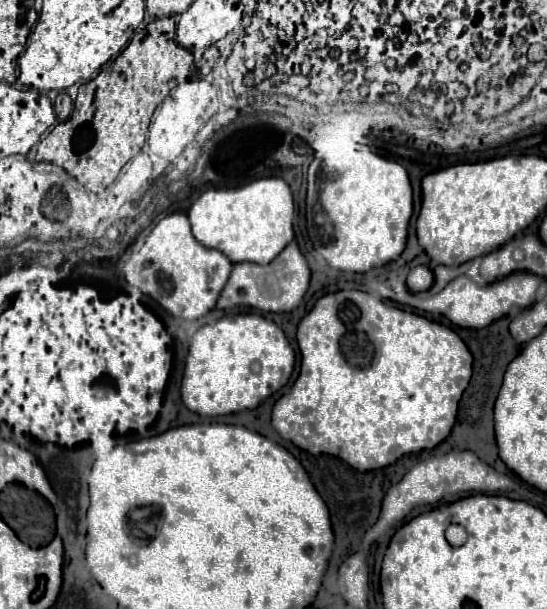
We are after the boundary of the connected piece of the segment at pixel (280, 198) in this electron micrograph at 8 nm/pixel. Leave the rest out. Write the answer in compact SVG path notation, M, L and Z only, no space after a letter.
M262 178L256 184L246 184L234 190L212 188L206 190L188 212L194 238L214 250L220 250L234 264L236 262L254 262L268 264L272 262L286 244L294 238L292 218L294 218L294 200L290 186L282 178Z

